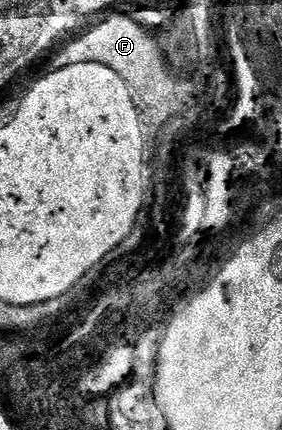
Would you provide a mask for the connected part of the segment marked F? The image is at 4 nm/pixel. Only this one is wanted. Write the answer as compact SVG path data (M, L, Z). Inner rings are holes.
M109 17L102 19L107 21L92 26L87 33L80 34L75 41L67 40L49 58L49 68L55 70L76 67L80 63L100 63L124 79L138 107L144 107L154 121L166 121L166 117L170 117L170 113L174 113L174 109L178 109L178 104L182 102L182 85L174 85L174 81L170 81L170 73L166 73L162 57L158 57L158 49L154 49L154 41L150 41L151 30L147 26L142 26L130 17Z

